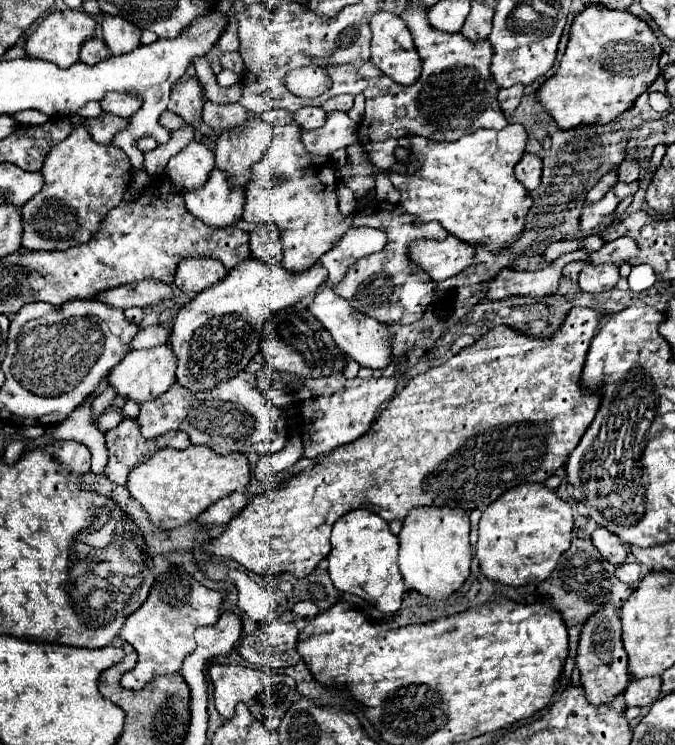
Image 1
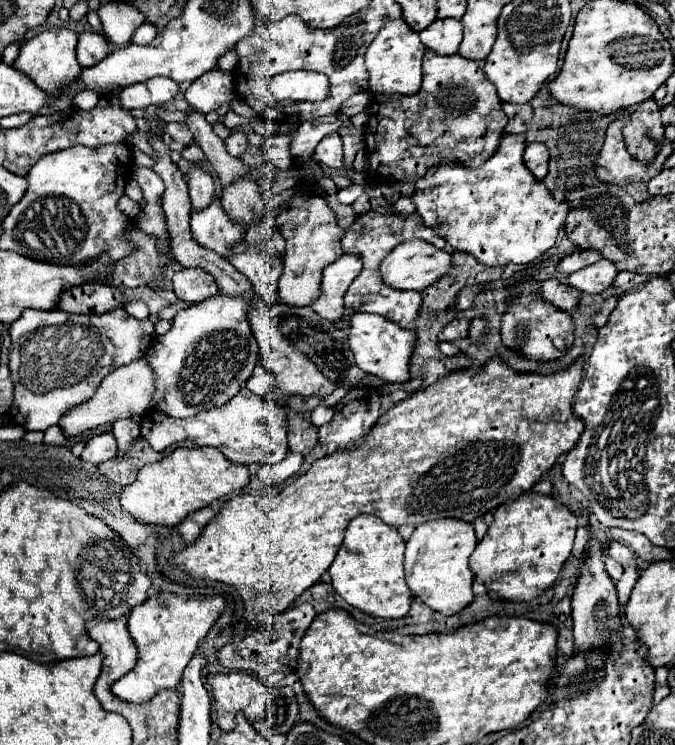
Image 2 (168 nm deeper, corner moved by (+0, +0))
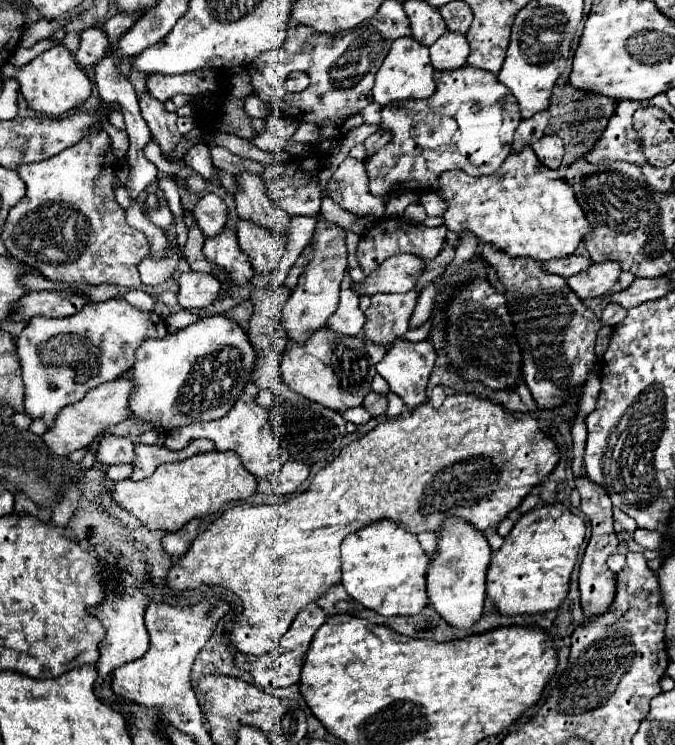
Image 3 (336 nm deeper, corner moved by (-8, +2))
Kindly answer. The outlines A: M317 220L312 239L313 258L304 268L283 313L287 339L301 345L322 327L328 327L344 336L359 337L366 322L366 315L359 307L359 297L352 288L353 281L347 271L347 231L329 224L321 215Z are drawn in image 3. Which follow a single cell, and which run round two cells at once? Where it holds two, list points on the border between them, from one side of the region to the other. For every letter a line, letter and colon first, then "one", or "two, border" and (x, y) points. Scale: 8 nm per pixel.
A: two, border (347, 271), (341, 279), (338, 305), (327, 319), (327, 326)

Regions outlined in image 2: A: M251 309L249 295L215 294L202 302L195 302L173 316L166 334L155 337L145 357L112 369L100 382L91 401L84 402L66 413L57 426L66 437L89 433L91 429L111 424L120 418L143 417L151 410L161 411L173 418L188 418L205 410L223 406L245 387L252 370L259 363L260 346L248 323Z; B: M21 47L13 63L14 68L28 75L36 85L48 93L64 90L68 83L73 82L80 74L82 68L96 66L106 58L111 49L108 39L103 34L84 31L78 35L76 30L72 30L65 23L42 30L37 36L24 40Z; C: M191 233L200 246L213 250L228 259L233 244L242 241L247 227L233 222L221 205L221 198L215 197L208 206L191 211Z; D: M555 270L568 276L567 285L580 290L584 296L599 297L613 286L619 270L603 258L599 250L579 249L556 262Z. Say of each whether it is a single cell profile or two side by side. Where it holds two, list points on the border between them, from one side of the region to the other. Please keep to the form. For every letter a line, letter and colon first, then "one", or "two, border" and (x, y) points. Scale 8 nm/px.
A: two, border (145, 356), (148, 365), (155, 374), (155, 390), (151, 399), (152, 409)
B: two, border (79, 35), (77, 37), (75, 55), (77, 62), (82, 67)
C: one
D: two, border (602, 257), (591, 264), (573, 271), (569, 275)

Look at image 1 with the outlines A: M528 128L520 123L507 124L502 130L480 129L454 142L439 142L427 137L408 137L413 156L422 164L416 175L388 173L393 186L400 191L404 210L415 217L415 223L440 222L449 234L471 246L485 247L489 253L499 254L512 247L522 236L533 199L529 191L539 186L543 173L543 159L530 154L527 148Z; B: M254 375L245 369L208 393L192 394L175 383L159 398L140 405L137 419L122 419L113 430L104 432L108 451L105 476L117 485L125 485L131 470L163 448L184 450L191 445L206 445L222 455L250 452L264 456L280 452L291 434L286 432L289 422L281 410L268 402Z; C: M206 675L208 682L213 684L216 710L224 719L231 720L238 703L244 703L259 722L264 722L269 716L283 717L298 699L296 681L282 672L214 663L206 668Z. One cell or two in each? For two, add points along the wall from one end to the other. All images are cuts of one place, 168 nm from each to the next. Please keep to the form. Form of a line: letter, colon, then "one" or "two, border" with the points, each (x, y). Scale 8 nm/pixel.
A: two, border (526, 150), (515, 164), (513, 174), (529, 190)
B: two, border (137, 419), (139, 430), (146, 438), (155, 438), (171, 430), (181, 430), (191, 444)
C: one

